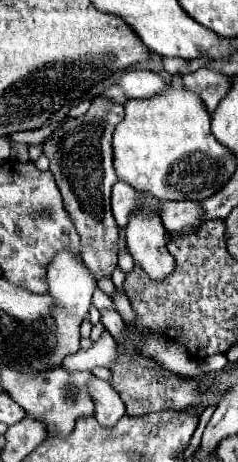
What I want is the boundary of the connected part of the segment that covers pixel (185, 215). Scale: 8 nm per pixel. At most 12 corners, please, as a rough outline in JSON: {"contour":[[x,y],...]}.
{"contour":[[162,203],[162,223],[170,233],[192,227],[202,217],[200,203]]}

